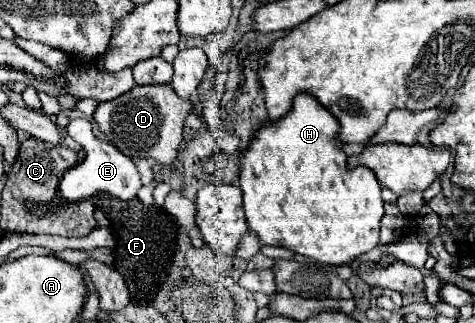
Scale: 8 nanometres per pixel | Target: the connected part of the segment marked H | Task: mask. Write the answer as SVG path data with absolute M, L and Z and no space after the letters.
M300 93L294 99L292 111L276 123L264 123L250 141L248 151L240 157L240 187L244 191L248 229L262 245L286 247L296 255L310 257L328 267L350 265L380 245L380 219L384 215L378 179L366 167L346 169L346 155L340 149L342 143L334 141L334 133L338 133L338 121L334 121L318 101Z

